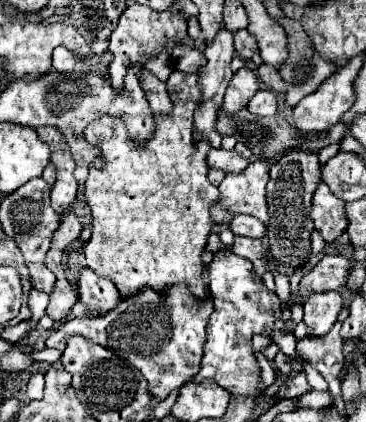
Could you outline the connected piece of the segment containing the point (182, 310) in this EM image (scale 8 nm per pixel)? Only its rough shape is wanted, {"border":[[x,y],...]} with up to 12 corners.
{"border":[[143,290],[103,318],[65,320],[147,378],[151,404],[199,372],[211,300]]}

